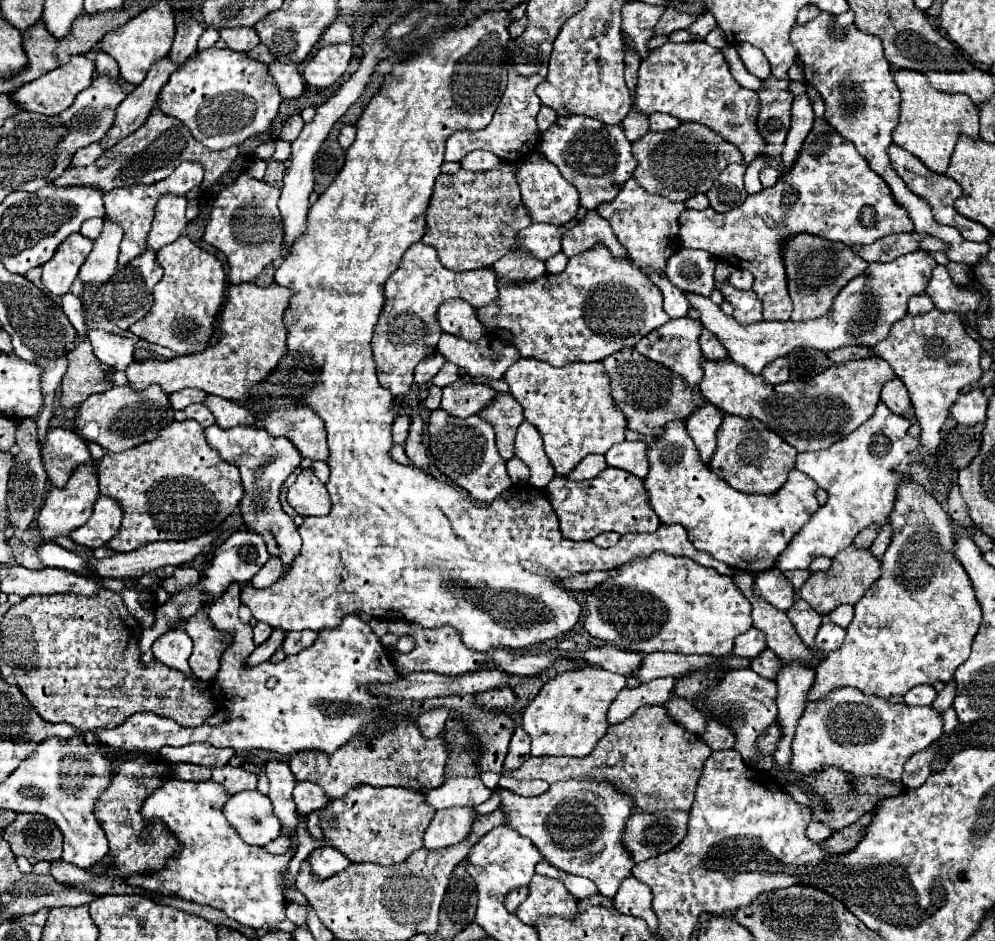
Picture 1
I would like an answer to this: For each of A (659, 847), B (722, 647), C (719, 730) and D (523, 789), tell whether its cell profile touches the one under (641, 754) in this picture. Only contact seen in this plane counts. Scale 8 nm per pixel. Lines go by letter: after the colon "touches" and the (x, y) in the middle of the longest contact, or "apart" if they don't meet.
A: touches (661, 811)
B: apart
C: touches (706, 743)
D: touches (526, 779)

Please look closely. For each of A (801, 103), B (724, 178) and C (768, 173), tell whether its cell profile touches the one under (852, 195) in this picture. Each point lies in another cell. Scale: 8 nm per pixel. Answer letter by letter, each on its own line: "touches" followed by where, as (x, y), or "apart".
A: touches (808, 132)
B: touches (731, 209)
C: touches (775, 183)

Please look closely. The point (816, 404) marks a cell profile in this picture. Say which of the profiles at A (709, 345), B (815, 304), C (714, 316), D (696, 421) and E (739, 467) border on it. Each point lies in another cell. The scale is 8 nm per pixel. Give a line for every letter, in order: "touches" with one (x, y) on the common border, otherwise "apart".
A: touches (714, 359)
B: apart
C: touches (742, 366)
D: touches (714, 405)
E: touches (767, 426)

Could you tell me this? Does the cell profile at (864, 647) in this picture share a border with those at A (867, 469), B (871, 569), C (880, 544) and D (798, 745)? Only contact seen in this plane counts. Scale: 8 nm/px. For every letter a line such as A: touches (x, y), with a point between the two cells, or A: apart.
A: touches (919, 488)
B: touches (871, 583)
C: touches (890, 539)
D: touches (859, 692)

